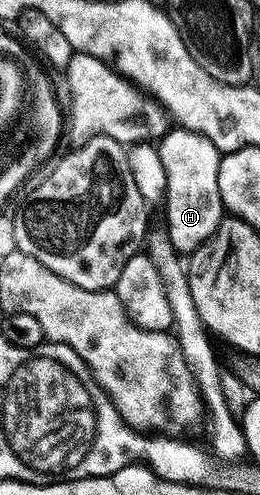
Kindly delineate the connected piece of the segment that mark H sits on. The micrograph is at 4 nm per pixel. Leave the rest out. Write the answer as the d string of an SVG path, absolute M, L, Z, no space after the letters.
M171 128L157 143L160 164L164 164L166 177L166 219L164 225L172 244L182 256L189 256L214 237L224 217L224 207L220 196L220 160L222 154L203 134L191 130Z

